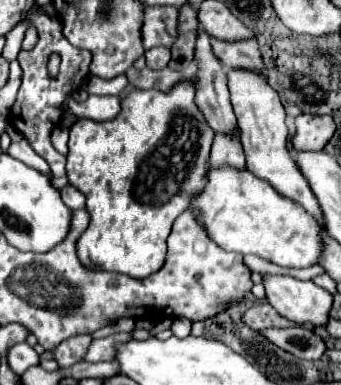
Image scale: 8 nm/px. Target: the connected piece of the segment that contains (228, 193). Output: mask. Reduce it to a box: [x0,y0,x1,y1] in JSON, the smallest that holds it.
[189,165,323,269]

